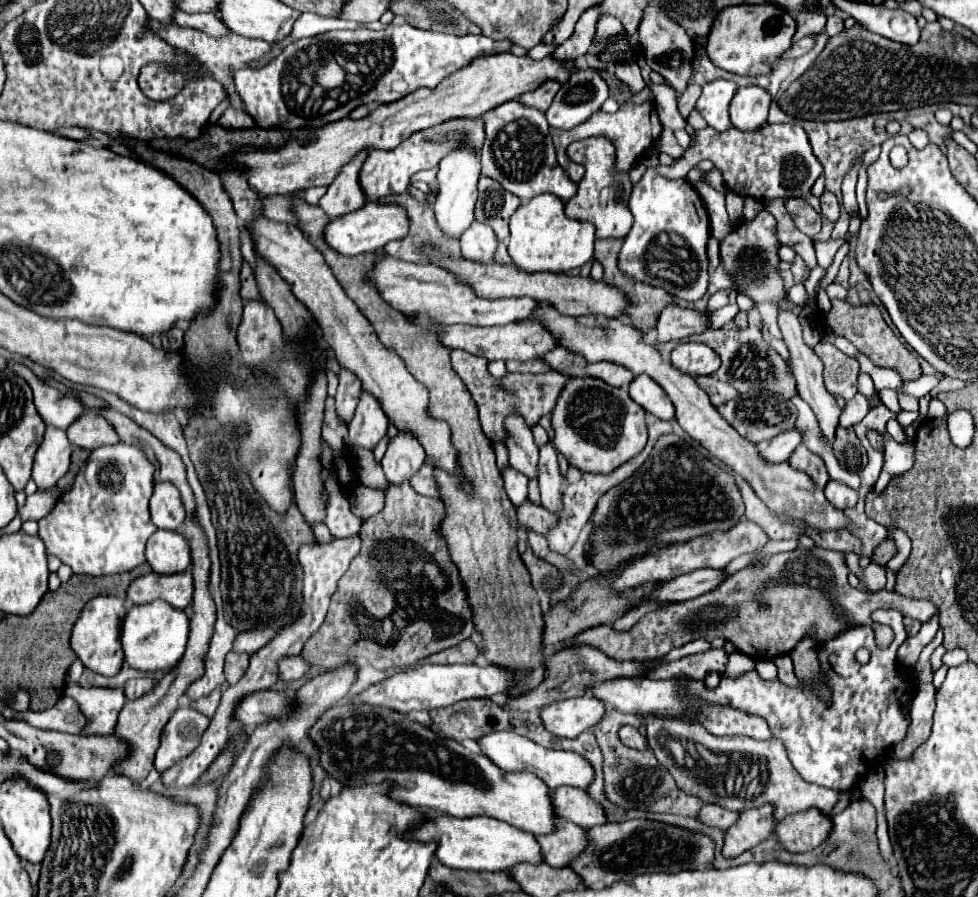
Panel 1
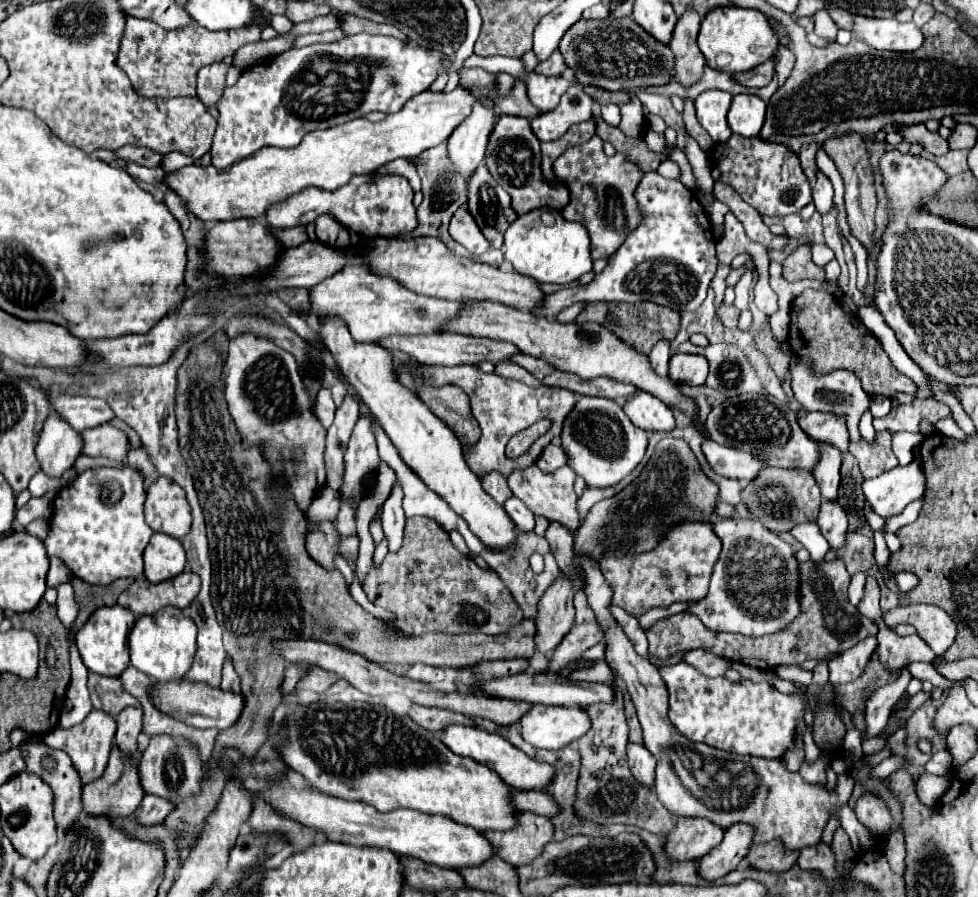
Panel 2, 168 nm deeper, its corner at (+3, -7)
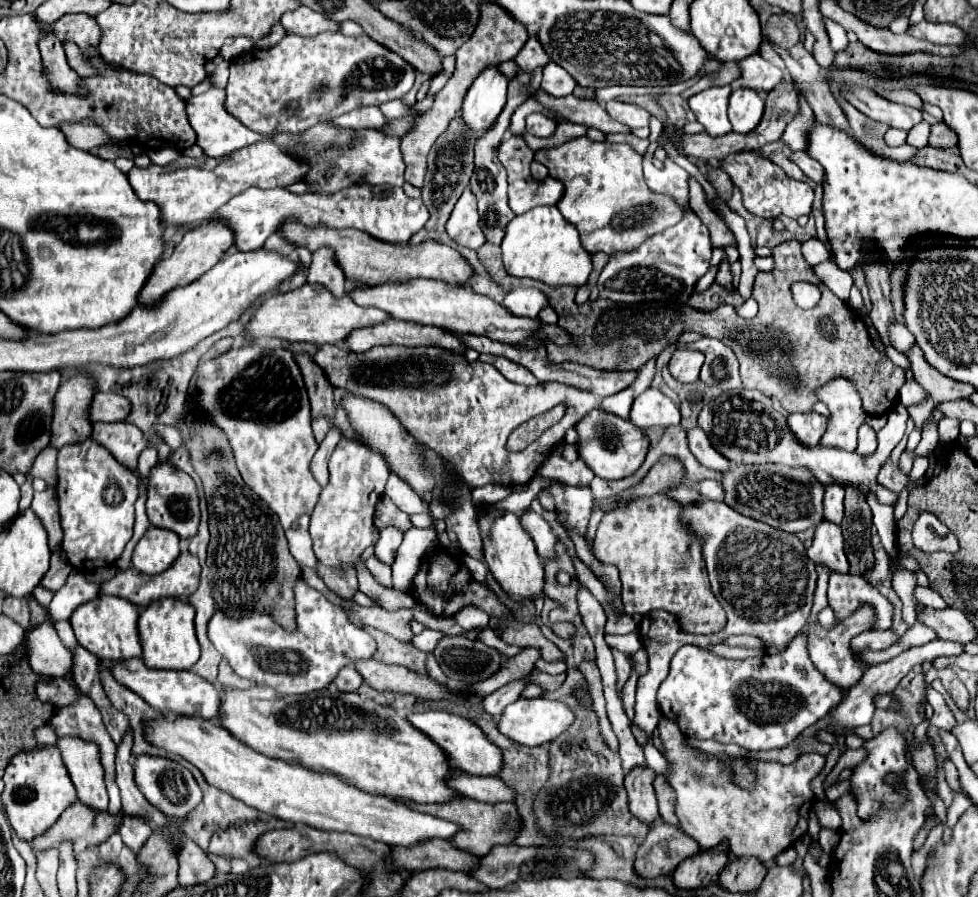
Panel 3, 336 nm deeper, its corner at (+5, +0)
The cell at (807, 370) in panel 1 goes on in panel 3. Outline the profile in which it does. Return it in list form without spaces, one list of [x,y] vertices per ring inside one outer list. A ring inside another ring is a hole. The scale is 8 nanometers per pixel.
[[[827,485],[827,487],[825,487],[823,505],[825,505],[825,519],[827,519],[827,521],[841,525],[843,515],[845,515],[843,497],[845,497],[845,491],[843,491],[839,485]]]

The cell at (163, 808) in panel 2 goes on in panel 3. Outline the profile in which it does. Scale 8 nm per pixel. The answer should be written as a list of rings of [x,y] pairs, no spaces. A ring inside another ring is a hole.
[[[125,817],[121,827],[119,827],[119,835],[123,839],[123,843],[133,851],[133,853],[139,853],[141,847],[145,845],[145,841],[149,839],[149,835],[153,833],[151,825],[141,819],[141,817]]]

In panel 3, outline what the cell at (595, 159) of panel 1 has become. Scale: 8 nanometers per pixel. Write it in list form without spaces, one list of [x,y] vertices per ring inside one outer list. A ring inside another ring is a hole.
[[[577,137],[559,147],[535,151],[535,159],[549,169],[549,177],[565,185],[557,207],[561,215],[577,227],[581,243],[589,253],[603,251],[615,255],[633,251],[645,243],[645,239],[679,223],[685,215],[669,195],[649,191],[643,179],[641,155],[627,143],[599,143],[589,137]]]

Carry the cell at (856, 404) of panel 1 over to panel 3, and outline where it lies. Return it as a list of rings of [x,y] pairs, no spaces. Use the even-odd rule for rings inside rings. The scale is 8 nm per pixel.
[[[791,413],[787,415],[787,423],[793,435],[797,435],[805,447],[815,447],[827,427],[827,419],[819,413]]]

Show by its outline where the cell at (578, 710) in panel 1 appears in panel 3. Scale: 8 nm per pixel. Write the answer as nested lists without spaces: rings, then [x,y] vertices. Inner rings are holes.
[[[537,697],[537,699],[517,699],[509,707],[505,707],[505,711],[503,711],[503,715],[497,723],[497,729],[503,735],[507,735],[509,739],[513,739],[515,743],[521,743],[525,747],[537,747],[537,745],[553,741],[571,723],[573,723],[573,713],[567,705],[563,705],[561,701],[551,701],[551,699]]]

